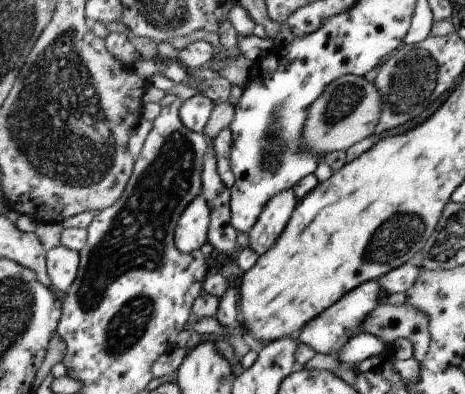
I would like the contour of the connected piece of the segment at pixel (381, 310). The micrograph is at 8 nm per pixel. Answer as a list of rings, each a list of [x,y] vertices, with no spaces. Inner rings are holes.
[[[381,302],[370,316],[366,317],[363,324],[363,333],[371,333],[382,338],[387,344],[391,344],[397,338],[406,338],[412,343],[415,360],[423,362],[430,349],[432,333],[429,330],[429,316],[421,312],[419,308],[406,302],[389,306]]]

